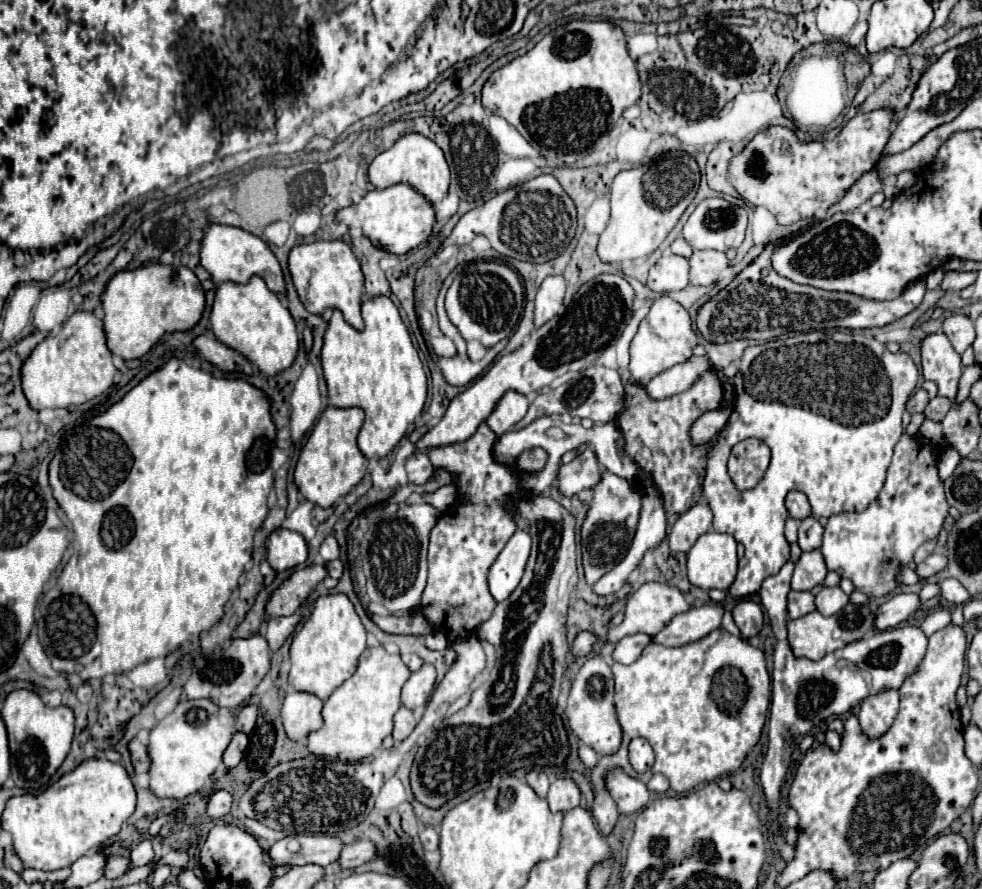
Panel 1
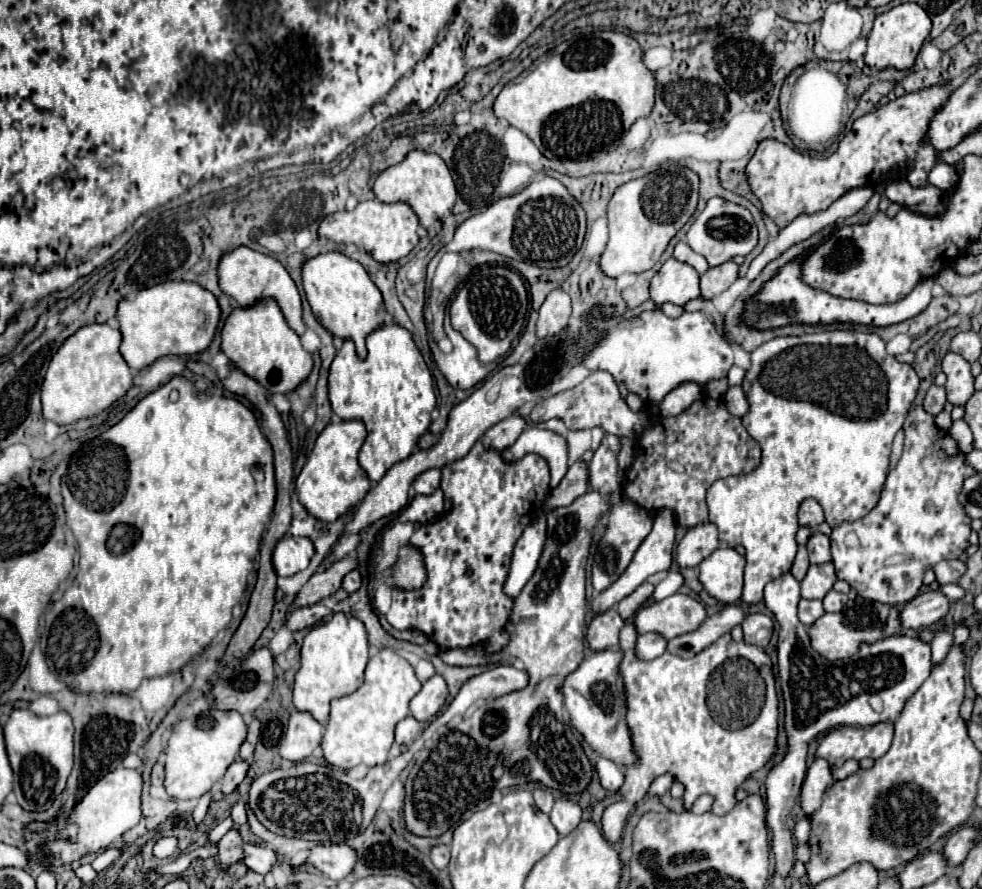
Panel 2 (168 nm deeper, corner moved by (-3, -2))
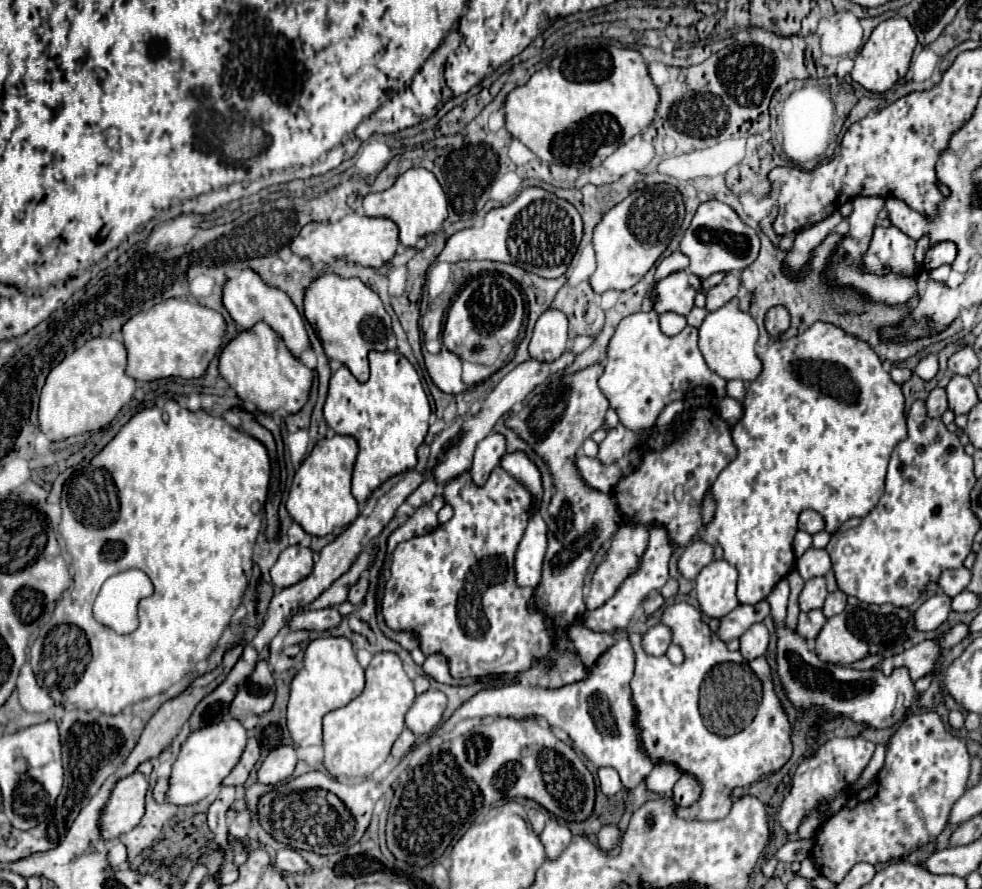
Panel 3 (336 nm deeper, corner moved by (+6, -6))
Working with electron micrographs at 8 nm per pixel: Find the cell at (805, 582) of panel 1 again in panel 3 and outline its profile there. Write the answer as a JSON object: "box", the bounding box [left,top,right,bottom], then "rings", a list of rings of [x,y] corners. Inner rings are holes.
{"box":[798,578,828,612],"rings":[[[814,578],[808,580],[798,602],[800,602],[800,610],[802,612],[810,612],[810,610],[818,610],[824,606],[828,592],[826,592],[826,580],[824,578]]]}

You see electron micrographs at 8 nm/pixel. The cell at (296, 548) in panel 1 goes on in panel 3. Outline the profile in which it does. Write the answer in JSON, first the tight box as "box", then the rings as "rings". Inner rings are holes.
{"box":[270,546,312,590],"rings":[[[288,546],[280,552],[278,562],[270,570],[272,584],[282,590],[300,580],[304,580],[312,572],[312,550],[304,546]]]}

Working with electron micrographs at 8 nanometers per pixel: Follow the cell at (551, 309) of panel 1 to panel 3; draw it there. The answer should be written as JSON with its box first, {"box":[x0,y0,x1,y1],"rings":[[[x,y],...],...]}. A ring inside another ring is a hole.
{"box":[530,310,568,362],"rings":[[[546,310],[536,326],[530,340],[530,356],[538,362],[554,362],[568,348],[568,320],[560,310]]]}

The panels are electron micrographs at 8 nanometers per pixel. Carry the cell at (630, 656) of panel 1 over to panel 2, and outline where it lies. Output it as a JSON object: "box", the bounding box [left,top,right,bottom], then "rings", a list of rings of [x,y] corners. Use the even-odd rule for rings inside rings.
{"box":[635,632,667,660],"rings":[[[655,632],[651,634],[641,634],[637,636],[635,642],[635,654],[639,660],[653,660],[661,656],[667,650],[667,640]]]}

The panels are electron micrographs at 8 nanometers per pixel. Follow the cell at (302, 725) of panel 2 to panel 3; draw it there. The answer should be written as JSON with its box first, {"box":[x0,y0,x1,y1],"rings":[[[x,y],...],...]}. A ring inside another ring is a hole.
{"box":[258,746,296,786],"rings":[[[278,746],[268,754],[258,770],[258,782],[266,786],[280,786],[286,782],[296,766],[296,748],[294,746]]]}

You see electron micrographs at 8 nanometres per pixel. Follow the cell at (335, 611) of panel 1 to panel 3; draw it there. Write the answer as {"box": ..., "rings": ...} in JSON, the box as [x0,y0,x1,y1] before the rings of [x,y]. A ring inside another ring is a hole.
{"box":[288,638,364,746],"rings":[[[318,638],[304,654],[304,666],[290,686],[288,730],[294,746],[322,744],[322,718],[352,702],[364,690],[364,668],[358,664],[354,646],[346,638]]]}

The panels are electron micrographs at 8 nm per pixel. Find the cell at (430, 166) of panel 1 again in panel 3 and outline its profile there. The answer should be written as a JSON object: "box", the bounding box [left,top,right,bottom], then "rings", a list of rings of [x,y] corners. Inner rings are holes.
{"box":[364,168,448,248],"rings":[[[410,168],[396,180],[396,184],[392,188],[388,188],[384,192],[368,194],[364,198],[364,214],[370,218],[392,220],[400,230],[400,234],[398,234],[400,242],[408,248],[414,248],[420,238],[438,232],[438,228],[442,226],[442,222],[448,216],[446,208],[448,208],[448,202],[446,202],[444,190],[440,188],[436,176],[432,172],[428,172],[426,168]]]}

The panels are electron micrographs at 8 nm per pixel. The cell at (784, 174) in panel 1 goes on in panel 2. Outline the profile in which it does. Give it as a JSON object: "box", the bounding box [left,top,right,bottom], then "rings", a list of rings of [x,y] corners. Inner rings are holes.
{"box":[745,88,949,228],"rings":[[[925,88],[887,102],[871,114],[857,118],[855,126],[839,142],[839,148],[827,158],[799,152],[775,138],[761,140],[757,152],[745,166],[751,192],[759,198],[763,212],[779,228],[785,228],[801,214],[827,210],[851,188],[881,184],[891,170],[907,168],[905,176],[909,184],[925,186],[927,174],[937,162],[937,152],[931,144],[923,144],[921,138],[931,116],[945,104],[947,96],[949,92],[943,88]]]}

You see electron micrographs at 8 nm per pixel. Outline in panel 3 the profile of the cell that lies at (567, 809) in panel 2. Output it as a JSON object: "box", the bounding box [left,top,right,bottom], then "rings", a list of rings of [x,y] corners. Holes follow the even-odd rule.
{"box":[540,820,572,860],"rings":[[[550,820],[546,824],[542,836],[540,836],[540,842],[542,842],[544,850],[546,850],[546,858],[548,860],[556,860],[568,848],[570,840],[572,840],[570,830],[566,826],[558,824],[556,820]]]}

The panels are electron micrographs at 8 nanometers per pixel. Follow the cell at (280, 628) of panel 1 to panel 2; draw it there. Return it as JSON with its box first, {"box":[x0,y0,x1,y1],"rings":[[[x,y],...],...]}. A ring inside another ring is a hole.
{"box":[285,604,331,632],"rings":[[[313,604],[313,606],[303,606],[303,608],[295,608],[289,612],[287,620],[285,620],[285,626],[291,630],[291,632],[297,632],[297,630],[303,630],[303,628],[311,628],[313,624],[317,624],[325,614],[329,614],[331,610],[321,606],[321,604]]]}

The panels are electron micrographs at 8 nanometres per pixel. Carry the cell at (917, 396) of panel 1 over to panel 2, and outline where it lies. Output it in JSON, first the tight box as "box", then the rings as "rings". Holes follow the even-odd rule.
{"box":[923,386,945,414],"rings":[[[931,386],[923,398],[923,408],[929,412],[929,414],[939,414],[943,410],[943,404],[945,404],[945,388],[943,386]]]}

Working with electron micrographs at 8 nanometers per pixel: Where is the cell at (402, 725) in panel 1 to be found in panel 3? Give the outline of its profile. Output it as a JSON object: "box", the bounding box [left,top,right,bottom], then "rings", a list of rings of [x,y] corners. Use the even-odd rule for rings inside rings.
{"box":[392,728,416,758],"rings":[[[406,728],[406,730],[398,736],[398,740],[394,742],[394,746],[392,746],[392,756],[394,756],[394,758],[402,758],[404,754],[408,754],[408,752],[412,750],[414,742],[416,742],[416,736]]]}

